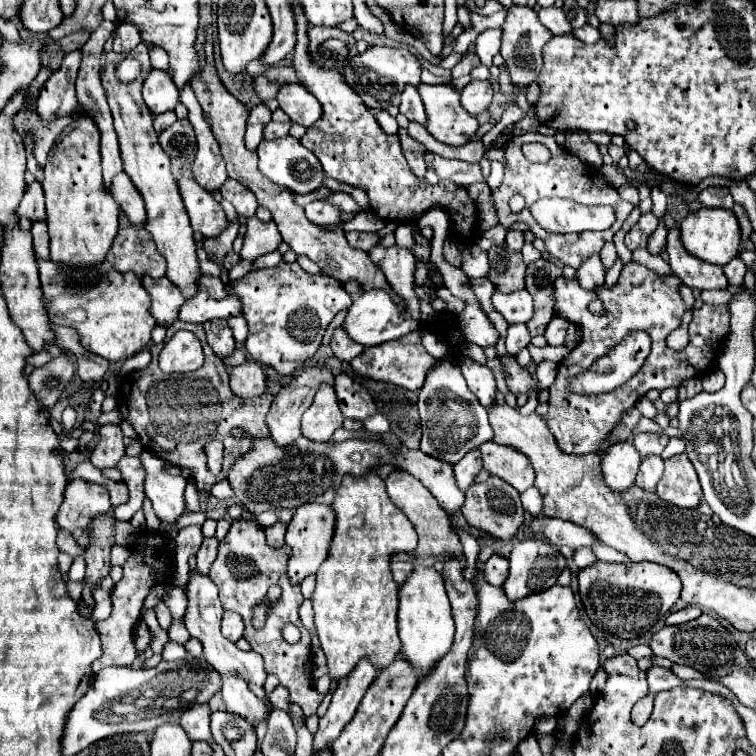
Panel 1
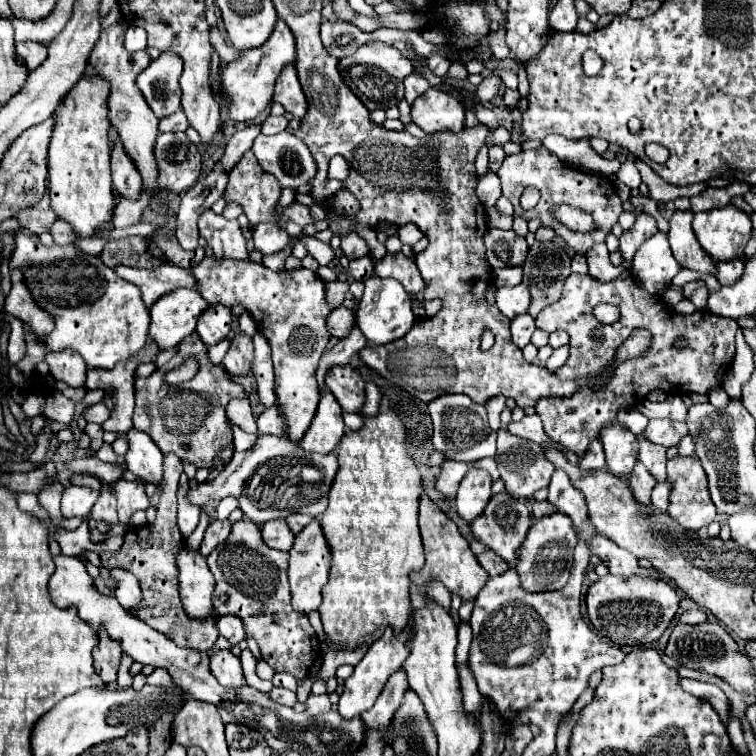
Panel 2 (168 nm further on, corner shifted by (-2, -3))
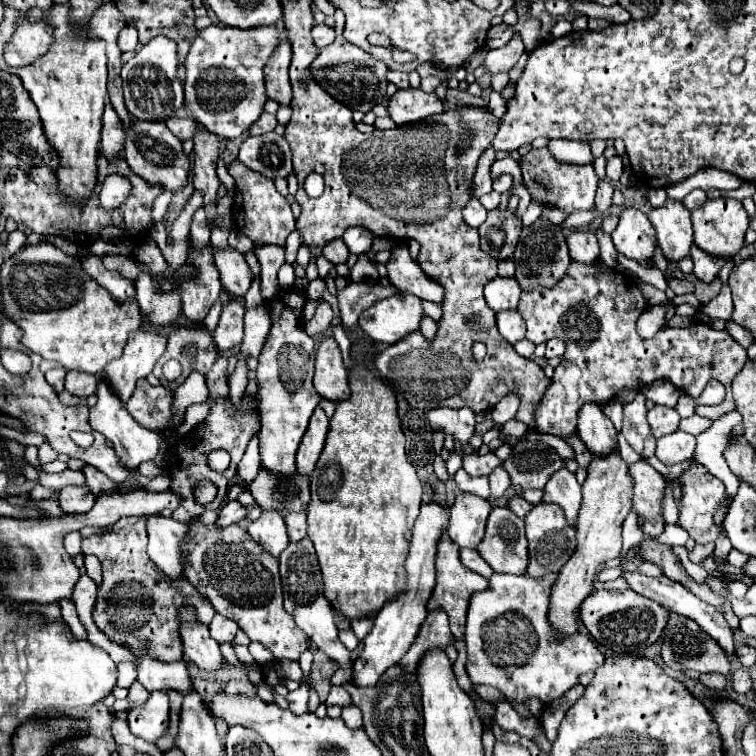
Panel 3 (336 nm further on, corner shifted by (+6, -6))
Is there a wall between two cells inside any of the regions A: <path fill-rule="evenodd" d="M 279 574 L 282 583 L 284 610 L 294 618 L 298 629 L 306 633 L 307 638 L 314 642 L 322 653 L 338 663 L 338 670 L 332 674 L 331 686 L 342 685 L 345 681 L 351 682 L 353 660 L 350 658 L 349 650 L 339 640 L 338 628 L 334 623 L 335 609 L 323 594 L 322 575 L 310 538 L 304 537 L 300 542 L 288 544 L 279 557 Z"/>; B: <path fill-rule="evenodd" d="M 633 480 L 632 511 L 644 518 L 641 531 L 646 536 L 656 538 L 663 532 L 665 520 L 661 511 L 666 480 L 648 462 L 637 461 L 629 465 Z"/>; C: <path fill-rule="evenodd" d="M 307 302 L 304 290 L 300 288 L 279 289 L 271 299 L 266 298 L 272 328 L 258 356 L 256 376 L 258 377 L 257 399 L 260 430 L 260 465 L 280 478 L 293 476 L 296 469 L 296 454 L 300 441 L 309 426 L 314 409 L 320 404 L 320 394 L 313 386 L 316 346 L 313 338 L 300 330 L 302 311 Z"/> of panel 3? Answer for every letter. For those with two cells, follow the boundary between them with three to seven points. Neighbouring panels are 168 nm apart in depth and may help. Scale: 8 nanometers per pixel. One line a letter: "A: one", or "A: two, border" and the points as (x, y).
A: one
B: one
C: one

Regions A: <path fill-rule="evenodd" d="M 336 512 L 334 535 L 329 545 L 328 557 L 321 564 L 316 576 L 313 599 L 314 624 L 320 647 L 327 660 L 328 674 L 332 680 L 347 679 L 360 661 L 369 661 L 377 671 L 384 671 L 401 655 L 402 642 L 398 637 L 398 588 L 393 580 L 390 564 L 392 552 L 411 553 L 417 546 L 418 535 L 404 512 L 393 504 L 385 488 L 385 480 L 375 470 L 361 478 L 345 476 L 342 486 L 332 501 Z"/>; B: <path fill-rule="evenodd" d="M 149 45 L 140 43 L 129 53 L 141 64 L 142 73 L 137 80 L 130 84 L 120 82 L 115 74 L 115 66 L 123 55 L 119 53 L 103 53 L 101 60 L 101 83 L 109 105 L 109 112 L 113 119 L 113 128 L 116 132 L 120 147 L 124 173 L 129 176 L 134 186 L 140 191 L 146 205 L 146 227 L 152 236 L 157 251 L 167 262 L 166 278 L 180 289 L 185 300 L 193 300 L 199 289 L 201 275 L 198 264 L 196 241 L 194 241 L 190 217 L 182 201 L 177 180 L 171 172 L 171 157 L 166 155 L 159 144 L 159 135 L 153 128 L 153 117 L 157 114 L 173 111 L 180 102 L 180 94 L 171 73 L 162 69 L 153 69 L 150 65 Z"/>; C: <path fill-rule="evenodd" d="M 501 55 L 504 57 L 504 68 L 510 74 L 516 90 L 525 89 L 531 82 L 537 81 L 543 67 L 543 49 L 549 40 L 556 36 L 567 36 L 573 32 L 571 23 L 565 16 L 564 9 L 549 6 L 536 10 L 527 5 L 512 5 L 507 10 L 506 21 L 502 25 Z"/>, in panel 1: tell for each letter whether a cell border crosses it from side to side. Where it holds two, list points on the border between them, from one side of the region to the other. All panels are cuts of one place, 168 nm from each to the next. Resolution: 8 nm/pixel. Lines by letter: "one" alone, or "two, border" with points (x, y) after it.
A: one
B: two, border (152, 68), (143, 80), (141, 96), (145, 106), (153, 116)
C: two, border (537, 10), (537, 18), (552, 35)

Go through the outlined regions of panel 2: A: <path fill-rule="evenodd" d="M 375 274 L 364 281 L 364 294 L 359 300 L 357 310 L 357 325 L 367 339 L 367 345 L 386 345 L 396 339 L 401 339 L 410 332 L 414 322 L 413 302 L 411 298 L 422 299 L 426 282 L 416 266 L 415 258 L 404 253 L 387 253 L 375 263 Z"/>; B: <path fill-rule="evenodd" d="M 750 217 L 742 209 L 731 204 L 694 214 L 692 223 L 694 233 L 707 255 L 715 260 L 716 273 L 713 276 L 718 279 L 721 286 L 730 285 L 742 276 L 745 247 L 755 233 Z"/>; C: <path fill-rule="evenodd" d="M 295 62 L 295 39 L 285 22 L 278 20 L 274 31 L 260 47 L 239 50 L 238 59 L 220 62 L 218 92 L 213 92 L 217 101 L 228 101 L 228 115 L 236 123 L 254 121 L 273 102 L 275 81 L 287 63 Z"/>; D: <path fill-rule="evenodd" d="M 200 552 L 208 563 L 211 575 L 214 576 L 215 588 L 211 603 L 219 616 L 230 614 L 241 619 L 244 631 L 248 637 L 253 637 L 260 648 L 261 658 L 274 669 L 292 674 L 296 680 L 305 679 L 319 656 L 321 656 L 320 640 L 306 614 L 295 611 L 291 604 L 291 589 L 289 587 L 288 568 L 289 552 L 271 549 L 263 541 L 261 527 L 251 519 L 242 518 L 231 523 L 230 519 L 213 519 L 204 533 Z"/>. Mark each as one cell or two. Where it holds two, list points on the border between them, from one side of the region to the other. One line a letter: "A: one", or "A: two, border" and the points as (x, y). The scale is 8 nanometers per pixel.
A: two, border (374, 274), (396, 279), (412, 296)
B: two, border (743, 258), (738, 257), (731, 258), (728, 261), (715, 262)
C: one
D: two, border (233, 523), (225, 539), (207, 557)

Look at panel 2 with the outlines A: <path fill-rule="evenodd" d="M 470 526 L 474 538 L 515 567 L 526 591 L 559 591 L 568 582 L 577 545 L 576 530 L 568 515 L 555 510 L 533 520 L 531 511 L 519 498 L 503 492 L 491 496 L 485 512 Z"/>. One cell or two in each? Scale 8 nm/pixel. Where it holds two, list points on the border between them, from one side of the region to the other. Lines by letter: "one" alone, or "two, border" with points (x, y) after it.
A: two, border (533, 520), (517, 552), (515, 566)

